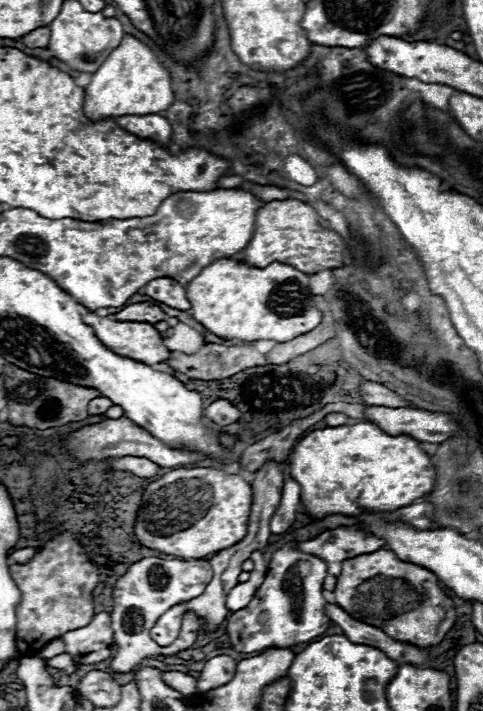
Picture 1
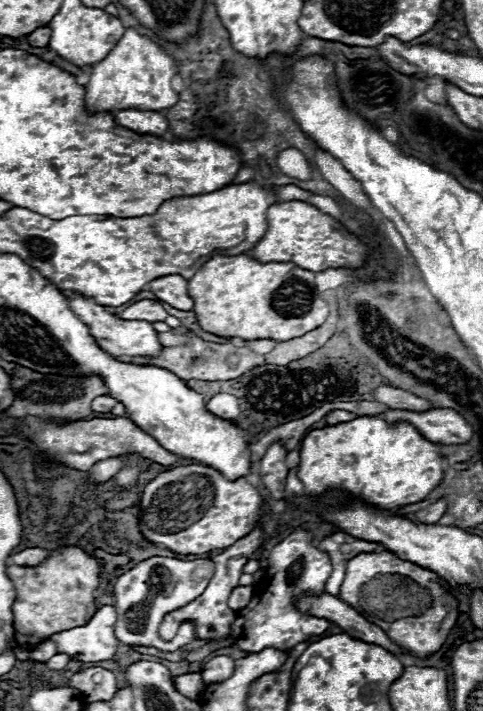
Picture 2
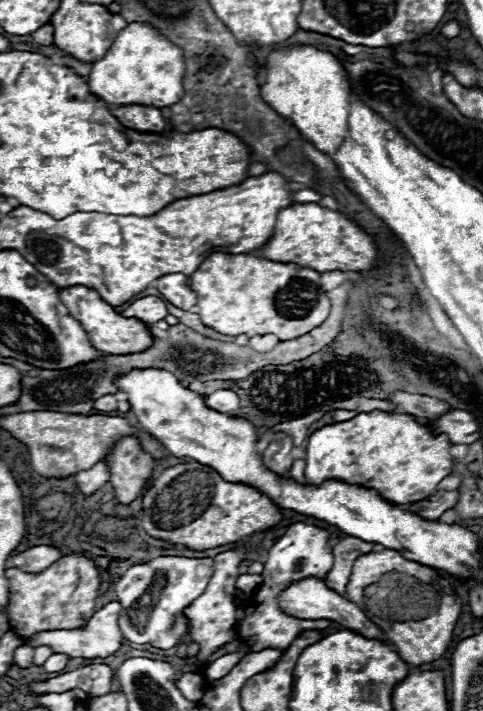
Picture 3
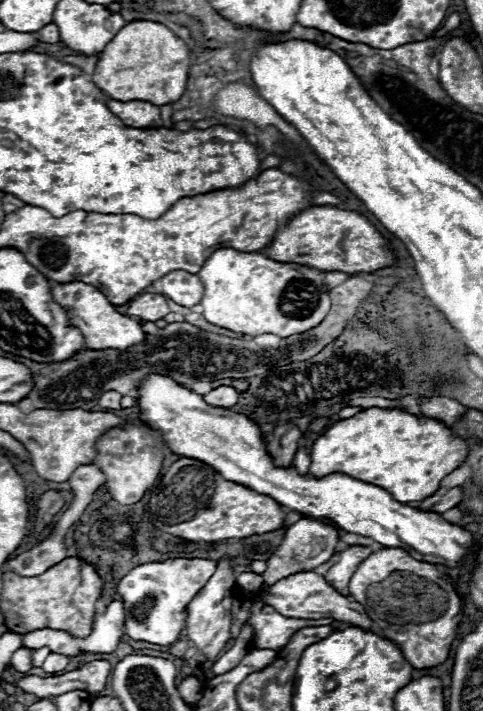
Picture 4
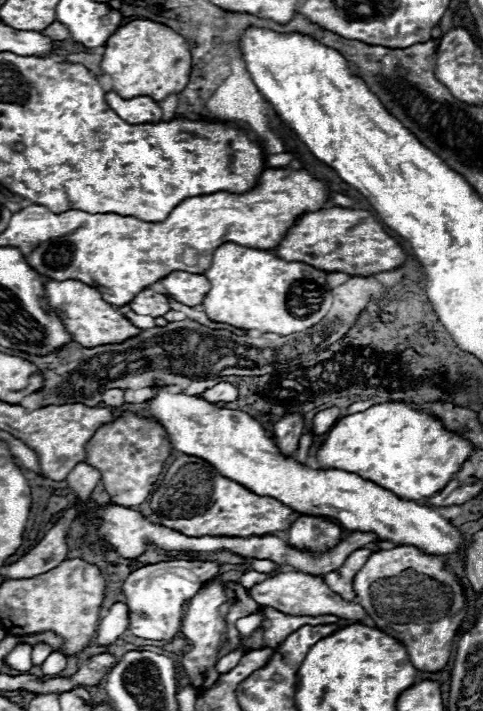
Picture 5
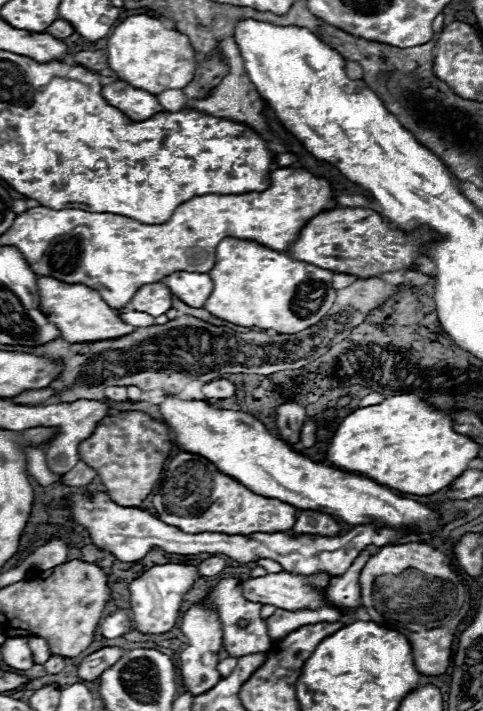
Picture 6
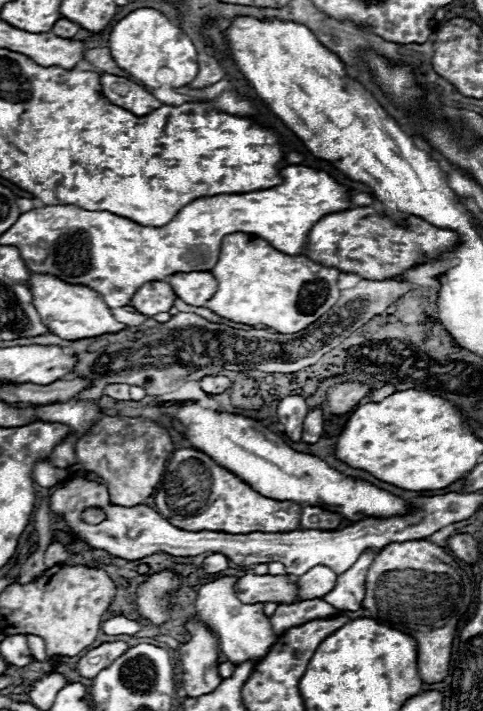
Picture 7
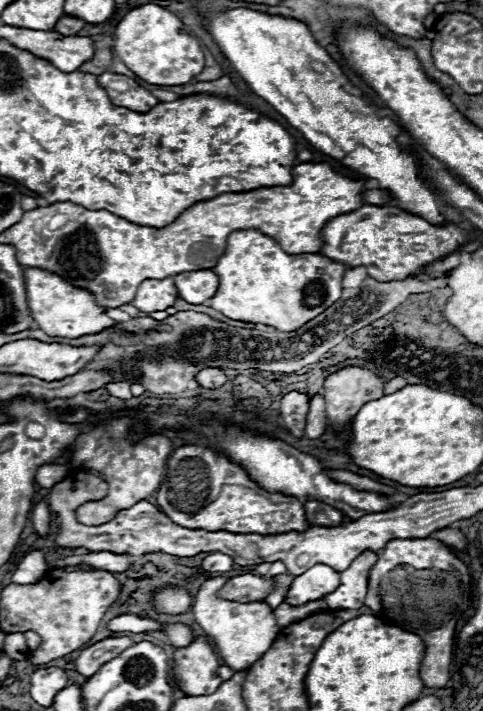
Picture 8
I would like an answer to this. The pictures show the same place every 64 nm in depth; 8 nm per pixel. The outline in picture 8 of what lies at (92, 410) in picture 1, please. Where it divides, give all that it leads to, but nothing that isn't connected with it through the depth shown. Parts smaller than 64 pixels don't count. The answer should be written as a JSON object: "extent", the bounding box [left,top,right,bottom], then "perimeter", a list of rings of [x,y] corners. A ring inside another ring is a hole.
{"extent":[104,382,132,400],"perimeter":[[[110,382],[104,386],[104,390],[114,396],[114,398],[122,398],[122,400],[128,400],[132,398],[130,394],[130,382]]]}

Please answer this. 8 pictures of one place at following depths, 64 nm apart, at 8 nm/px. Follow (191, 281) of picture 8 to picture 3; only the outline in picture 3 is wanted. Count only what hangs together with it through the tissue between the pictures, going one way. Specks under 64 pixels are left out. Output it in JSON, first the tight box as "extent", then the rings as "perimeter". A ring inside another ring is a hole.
{"extent":[152,272,196,310],"perimeter":[[[180,272],[166,274],[152,282],[152,286],[160,292],[160,296],[174,304],[180,310],[190,310],[196,304],[196,294],[190,288],[190,276],[184,276]]]}

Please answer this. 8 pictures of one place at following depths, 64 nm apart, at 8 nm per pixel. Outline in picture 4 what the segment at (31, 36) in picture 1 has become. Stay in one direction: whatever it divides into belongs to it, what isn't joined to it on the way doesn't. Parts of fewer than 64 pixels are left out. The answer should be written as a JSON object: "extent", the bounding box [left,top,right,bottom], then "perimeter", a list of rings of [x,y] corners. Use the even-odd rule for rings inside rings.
{"extent":[38,24,60,44],"perimeter":[[[48,24],[48,26],[40,28],[40,30],[38,30],[38,40],[40,40],[40,42],[46,42],[46,44],[56,44],[56,42],[60,42],[58,26],[56,26],[56,24]]]}

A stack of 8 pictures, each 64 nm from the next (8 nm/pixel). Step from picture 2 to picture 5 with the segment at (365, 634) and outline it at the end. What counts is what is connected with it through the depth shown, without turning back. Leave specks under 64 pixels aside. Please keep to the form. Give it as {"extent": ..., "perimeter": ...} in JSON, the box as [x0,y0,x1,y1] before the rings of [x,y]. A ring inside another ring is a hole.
{"extent":[248,572,366,624],"perimeter":[[[284,572],[278,574],[274,578],[266,578],[264,582],[256,584],[248,596],[252,596],[260,606],[272,606],[284,614],[304,614],[304,616],[338,616],[338,618],[346,618],[346,620],[356,620],[364,624],[366,618],[366,610],[356,604],[356,602],[346,602],[344,598],[340,598],[336,592],[332,592],[328,588],[328,584],[324,582],[322,576],[314,576],[314,574],[304,574],[304,572]]]}

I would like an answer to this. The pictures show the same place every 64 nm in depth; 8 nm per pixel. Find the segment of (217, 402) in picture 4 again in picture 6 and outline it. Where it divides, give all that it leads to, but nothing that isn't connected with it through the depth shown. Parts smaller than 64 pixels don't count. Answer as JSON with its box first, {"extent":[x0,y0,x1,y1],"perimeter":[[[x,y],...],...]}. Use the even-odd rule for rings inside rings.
{"extent":[202,380,236,400],"perimeter":[[[214,380],[214,382],[206,384],[202,390],[204,390],[206,398],[214,398],[214,400],[232,398],[236,394],[236,386],[230,380]]]}

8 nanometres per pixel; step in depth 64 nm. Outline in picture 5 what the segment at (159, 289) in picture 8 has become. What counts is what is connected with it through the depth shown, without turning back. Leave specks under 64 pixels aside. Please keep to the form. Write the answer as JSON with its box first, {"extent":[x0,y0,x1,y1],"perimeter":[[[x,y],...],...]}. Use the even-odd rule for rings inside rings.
{"extent":[130,288,170,318],"perimeter":[[[150,288],[142,290],[132,302],[130,302],[130,310],[142,316],[152,316],[152,318],[160,318],[164,316],[170,306],[168,306],[168,296],[166,294],[158,294]]]}

